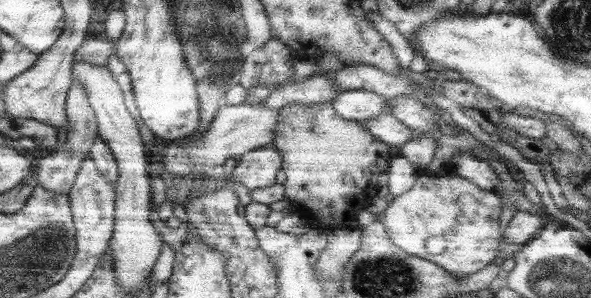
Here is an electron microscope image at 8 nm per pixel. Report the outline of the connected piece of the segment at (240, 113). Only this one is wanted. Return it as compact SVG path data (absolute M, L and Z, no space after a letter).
M245 102L238 105L221 103L213 121L208 125L202 139L198 141L180 140L171 142L160 155L161 162L170 174L177 174L183 179L190 173L211 173L213 166L221 166L227 157L238 158L244 153L260 147L269 146L274 139L274 130L279 115L279 109L262 105L248 105Z

